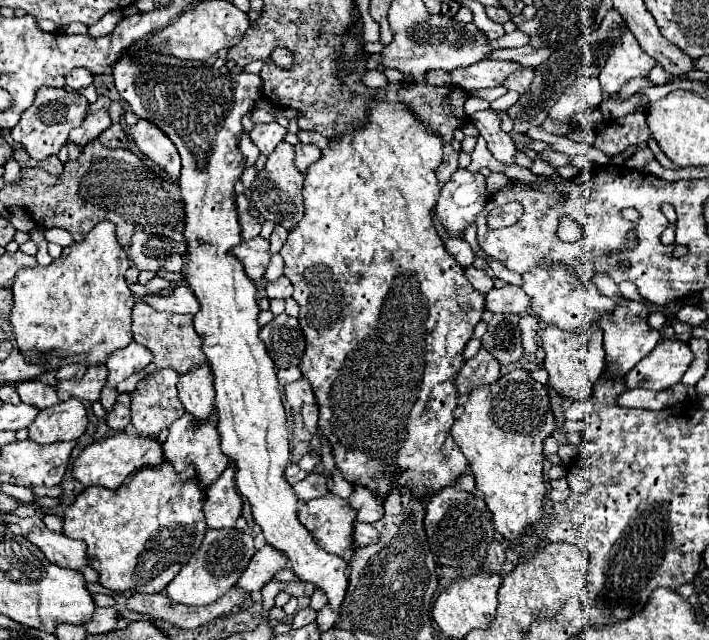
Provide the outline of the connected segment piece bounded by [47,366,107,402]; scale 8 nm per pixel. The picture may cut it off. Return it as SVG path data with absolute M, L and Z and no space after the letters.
M89 366L87 374L79 382L73 382L73 380L57 382L57 380L53 380L53 382L47 382L47 384L53 384L57 390L67 390L73 398L97 402L105 380L107 380L107 368L105 366Z

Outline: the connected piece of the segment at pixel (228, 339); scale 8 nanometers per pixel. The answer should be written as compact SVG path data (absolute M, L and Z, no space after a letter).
M127 50L113 66L113 78L121 98L131 106L133 114L159 126L181 154L183 168L177 184L181 190L181 200L185 204L183 238L187 242L183 278L187 280L189 288L193 290L195 298L201 304L201 310L195 314L195 330L203 340L203 354L207 356L207 362L215 376L215 392L217 392L215 408L219 418L217 428L221 434L221 450L237 466L235 474L237 490L251 502L253 518L261 526L267 544L281 550L289 558L297 578L321 588L329 598L329 606L333 610L339 610L339 604L347 590L347 562L339 556L321 550L315 544L313 536L297 520L297 496L295 490L289 486L289 482L283 478L283 472L289 464L289 434L285 424L285 408L281 402L273 360L269 358L265 344L259 338L259 324L257 324L259 306L255 300L257 290L255 284L245 274L245 268L241 266L239 258L233 258L231 254L231 248L235 248L243 240L239 214L237 214L237 200L235 200L237 198L235 182L241 178L245 168L245 156L239 150L241 116L249 108L253 108L253 102L261 96L261 86L263 86L261 76L243 74L243 72L227 74L227 70L219 72L213 66L197 66L197 68L165 66L141 60Z

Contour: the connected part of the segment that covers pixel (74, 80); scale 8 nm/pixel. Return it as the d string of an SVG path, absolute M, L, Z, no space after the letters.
M75 68L67 74L67 86L71 86L73 90L81 90L85 86L89 86L93 82L93 76L89 70L83 70L83 68Z

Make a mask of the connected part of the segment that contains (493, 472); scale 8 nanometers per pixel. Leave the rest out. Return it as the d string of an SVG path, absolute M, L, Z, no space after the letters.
M515 368L497 382L479 386L469 392L463 404L463 414L451 426L451 436L455 444L465 454L469 468L475 476L475 488L483 492L483 500L493 514L495 530L509 542L517 542L527 526L533 526L543 516L543 440L555 430L555 418L549 406L547 386L535 382L531 374L523 368Z

